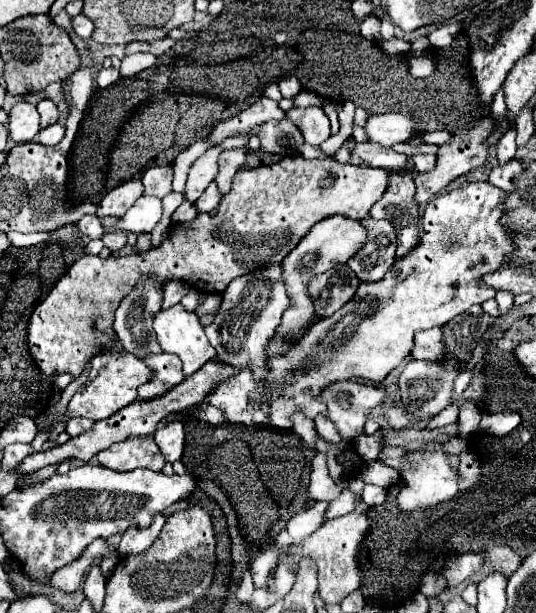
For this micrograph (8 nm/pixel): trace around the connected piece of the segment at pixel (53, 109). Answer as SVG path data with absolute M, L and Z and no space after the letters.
M41 100L37 104L37 110L41 114L41 128L51 126L51 124L55 124L59 120L59 110L57 110L57 106L51 100Z

